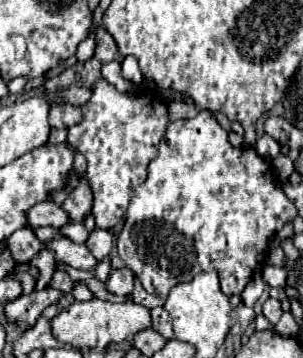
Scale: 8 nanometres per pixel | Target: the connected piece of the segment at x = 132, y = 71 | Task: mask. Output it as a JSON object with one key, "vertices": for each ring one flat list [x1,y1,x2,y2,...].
{"vertices":[[127,55,127,57,121,61,121,75,123,75,123,79,129,79,129,81,133,81,133,83,137,83,137,85,141,85,141,81,143,81,143,75,141,75,141,71,139,71,137,59,131,57,131,55]]}

